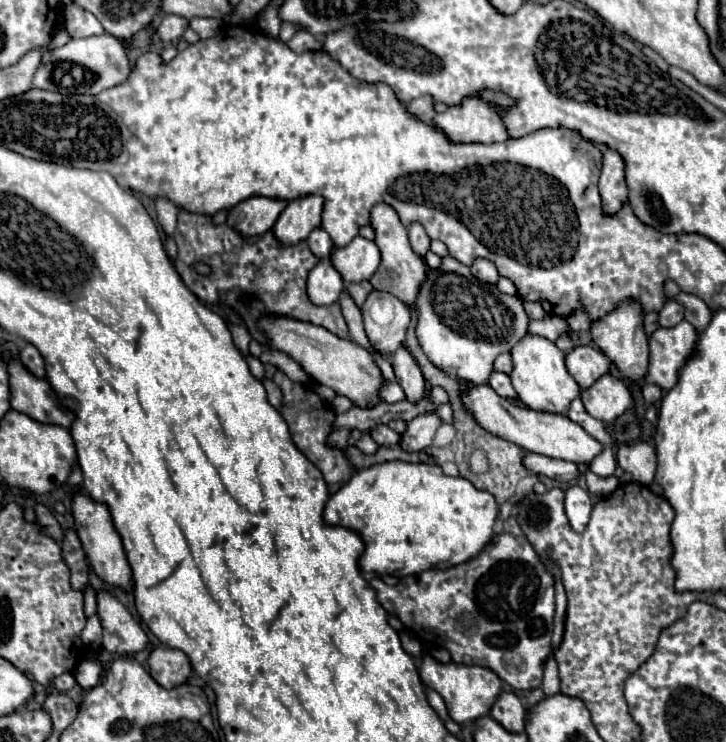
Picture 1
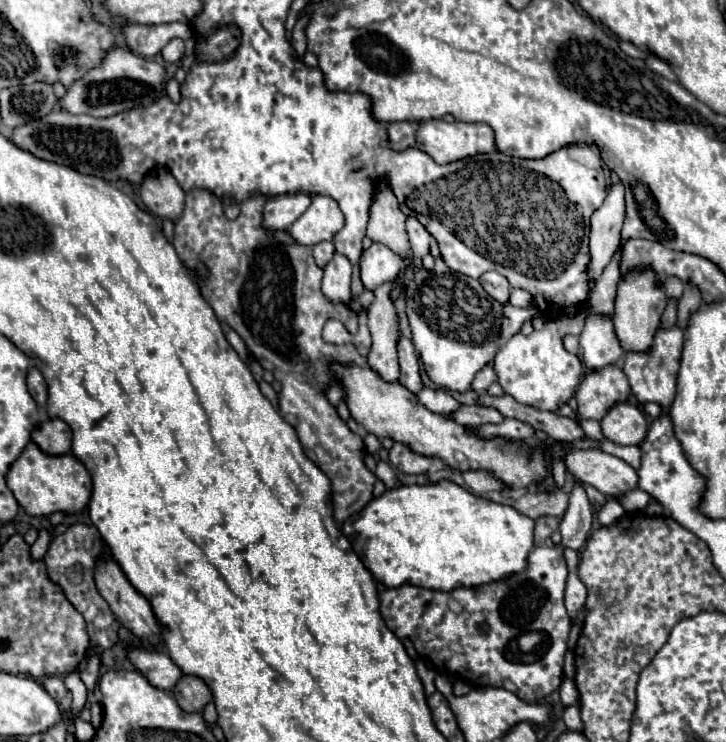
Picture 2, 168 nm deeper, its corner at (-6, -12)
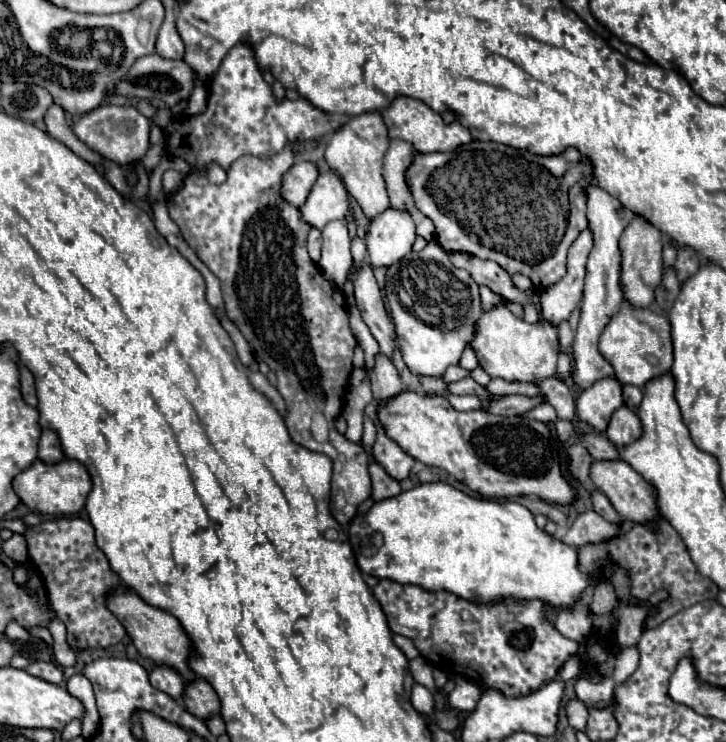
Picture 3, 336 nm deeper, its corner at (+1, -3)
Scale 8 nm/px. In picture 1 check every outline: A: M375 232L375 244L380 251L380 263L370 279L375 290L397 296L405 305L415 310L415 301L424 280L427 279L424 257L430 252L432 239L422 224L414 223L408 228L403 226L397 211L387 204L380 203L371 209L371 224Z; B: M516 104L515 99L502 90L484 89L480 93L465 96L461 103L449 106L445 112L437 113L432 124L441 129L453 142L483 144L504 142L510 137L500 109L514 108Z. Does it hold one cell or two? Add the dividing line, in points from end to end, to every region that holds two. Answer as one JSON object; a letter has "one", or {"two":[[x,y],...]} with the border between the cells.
{"A":{"two":[[408,229],[407,236],[411,249],[423,258]]},"B":"one"}

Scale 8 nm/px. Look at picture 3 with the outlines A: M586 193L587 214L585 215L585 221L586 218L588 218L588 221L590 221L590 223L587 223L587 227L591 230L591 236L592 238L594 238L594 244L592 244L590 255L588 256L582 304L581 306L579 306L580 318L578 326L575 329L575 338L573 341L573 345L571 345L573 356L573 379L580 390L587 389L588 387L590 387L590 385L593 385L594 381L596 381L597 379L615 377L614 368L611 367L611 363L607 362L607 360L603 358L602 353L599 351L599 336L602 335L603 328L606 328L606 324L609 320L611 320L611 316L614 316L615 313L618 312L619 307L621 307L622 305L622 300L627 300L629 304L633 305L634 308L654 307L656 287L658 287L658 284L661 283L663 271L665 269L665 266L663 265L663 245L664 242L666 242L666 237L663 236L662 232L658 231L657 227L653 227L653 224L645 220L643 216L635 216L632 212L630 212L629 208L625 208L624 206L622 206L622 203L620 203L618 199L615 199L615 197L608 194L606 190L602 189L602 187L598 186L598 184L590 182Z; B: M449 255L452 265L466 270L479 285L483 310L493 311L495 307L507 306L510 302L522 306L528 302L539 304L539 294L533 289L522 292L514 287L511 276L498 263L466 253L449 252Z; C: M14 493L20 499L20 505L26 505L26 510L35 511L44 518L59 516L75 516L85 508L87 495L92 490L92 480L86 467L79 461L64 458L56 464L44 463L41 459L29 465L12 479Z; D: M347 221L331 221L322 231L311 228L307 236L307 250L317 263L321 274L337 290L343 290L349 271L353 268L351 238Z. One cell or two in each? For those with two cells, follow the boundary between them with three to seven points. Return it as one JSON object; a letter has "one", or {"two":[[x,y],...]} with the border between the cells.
{"A":{"two":[[634,215],[621,232],[619,240],[619,281],[623,299]]},"B":{"two":[[479,286],[485,285],[505,296],[510,301]]},"C":"one","D":{"two":[[321,231],[322,245],[317,263]]}}

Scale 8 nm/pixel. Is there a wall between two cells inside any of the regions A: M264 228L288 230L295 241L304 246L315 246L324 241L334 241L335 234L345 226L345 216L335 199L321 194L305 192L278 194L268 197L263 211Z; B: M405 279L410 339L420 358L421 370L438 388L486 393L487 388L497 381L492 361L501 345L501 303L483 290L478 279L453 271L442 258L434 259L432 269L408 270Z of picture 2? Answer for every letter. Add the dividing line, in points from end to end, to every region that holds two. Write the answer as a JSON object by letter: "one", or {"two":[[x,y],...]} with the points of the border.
{"A":{"two":[[312,195],[309,205],[288,229]]},"B":{"two":[[491,363],[487,363],[472,378],[469,384],[470,389]]}}

